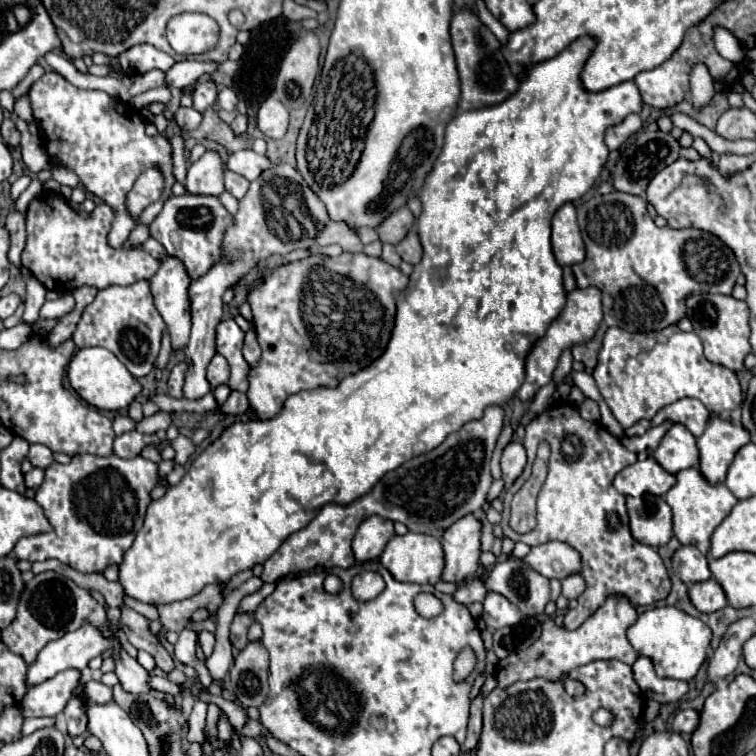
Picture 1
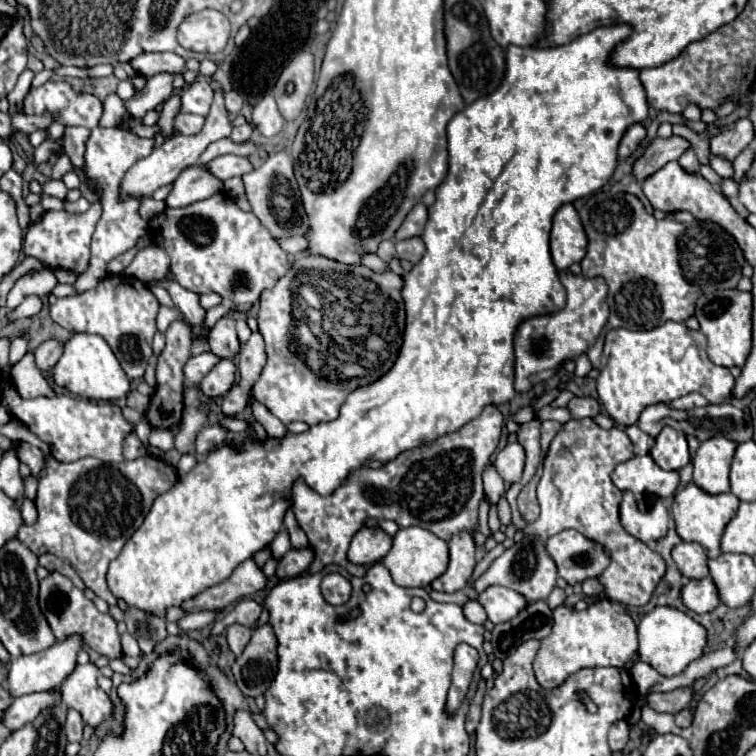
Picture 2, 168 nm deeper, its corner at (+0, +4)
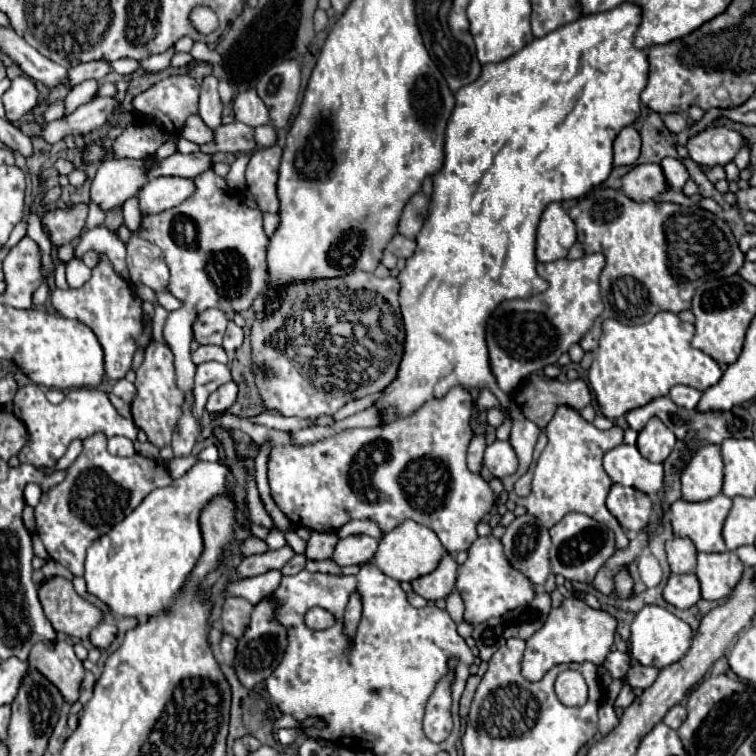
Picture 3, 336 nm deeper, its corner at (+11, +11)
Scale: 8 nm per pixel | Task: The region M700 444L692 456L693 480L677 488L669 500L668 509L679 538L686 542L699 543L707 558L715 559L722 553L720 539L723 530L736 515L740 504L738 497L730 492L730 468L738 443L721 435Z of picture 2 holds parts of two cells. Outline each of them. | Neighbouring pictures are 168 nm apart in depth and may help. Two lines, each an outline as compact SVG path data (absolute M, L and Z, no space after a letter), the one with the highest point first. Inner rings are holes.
M721 435L700 444L692 456L693 483L712 495L730 492L730 468L738 443Z
M693 480L687 485L677 488L675 494L669 500L671 521L676 526L679 538L686 542L699 543L705 550L708 559L715 559L722 553L720 539L727 523L736 515L740 500L731 492L712 495L695 485Z

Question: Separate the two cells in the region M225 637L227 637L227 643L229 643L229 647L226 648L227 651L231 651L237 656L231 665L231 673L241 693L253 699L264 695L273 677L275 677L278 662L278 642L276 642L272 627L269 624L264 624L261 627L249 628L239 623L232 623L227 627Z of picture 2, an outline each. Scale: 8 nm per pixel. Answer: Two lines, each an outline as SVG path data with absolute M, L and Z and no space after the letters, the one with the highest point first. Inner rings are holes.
M232 623L227 627L224 638L227 637L227 651L231 651L235 656L239 656L245 650L245 646L251 639L252 628L239 623Z
M269 624L252 628L249 643L231 665L232 678L246 697L256 699L269 688L277 668L277 647Z

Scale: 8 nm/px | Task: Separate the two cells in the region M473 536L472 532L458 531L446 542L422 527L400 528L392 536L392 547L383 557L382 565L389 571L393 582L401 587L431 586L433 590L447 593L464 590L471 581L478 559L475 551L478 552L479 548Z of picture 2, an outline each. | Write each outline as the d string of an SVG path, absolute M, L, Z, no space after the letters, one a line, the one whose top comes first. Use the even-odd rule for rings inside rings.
M406 527L397 530L392 536L392 547L383 557L382 565L389 571L393 582L401 587L429 587L437 577L446 571L449 561L448 542L423 529Z
M458 531L451 536L448 541L448 566L443 575L431 583L433 590L454 593L464 590L471 581L471 574L478 559L478 555L475 557L475 551L479 551L473 536L469 531Z

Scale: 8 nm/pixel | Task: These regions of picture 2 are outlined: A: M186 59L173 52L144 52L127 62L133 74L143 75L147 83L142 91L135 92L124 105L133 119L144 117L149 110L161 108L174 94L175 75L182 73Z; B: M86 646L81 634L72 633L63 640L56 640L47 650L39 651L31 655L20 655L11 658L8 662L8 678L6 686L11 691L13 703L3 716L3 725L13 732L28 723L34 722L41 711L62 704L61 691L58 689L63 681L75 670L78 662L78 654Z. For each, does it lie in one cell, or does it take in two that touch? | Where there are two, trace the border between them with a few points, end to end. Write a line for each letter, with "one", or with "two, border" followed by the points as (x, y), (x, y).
A: two, border (175, 74), (169, 71), (161, 71), (147, 78)
B: two, border (57, 688), (20, 694), (13, 698)

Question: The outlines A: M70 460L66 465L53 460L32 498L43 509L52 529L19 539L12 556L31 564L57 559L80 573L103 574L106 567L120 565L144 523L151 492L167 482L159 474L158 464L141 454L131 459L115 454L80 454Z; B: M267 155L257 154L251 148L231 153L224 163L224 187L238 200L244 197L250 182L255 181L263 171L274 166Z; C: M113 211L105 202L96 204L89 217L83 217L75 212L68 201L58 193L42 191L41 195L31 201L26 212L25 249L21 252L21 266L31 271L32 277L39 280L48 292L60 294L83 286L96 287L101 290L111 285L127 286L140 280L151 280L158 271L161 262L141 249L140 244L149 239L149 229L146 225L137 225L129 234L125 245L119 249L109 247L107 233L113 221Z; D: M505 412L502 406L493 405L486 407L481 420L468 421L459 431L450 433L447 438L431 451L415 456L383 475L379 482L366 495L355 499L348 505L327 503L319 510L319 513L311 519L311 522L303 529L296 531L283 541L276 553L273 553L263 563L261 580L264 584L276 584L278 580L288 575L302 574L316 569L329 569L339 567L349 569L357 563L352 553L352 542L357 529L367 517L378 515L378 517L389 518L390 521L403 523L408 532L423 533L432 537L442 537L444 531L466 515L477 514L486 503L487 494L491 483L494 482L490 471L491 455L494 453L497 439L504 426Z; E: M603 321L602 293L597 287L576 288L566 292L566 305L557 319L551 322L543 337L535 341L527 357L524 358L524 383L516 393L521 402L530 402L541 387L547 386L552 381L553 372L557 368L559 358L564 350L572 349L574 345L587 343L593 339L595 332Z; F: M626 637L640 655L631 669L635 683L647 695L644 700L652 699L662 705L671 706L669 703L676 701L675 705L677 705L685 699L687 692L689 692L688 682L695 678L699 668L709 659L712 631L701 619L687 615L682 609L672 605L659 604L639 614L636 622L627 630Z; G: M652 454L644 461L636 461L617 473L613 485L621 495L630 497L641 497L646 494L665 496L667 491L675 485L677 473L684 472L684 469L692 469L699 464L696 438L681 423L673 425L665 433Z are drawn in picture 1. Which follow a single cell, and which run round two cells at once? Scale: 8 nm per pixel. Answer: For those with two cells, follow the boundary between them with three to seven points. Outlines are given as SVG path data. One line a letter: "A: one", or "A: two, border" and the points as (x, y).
A: one
B: two, border (225, 169), (240, 174), (250, 181)
C: one
D: one
E: one
F: two, border (640, 656), (646, 656), (660, 676), (682, 679), (687, 682)
G: two, border (651, 456), (668, 472), (675, 475)

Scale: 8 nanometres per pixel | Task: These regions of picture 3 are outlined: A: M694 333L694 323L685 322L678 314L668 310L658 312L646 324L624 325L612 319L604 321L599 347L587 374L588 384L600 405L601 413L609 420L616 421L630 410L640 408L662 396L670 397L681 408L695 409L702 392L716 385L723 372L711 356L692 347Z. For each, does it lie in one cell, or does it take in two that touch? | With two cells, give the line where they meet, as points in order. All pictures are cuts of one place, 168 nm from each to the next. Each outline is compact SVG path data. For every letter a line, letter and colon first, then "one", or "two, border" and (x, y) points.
A: two, border (701, 392), (690, 385), (677, 384), (667, 393), (668, 395)

